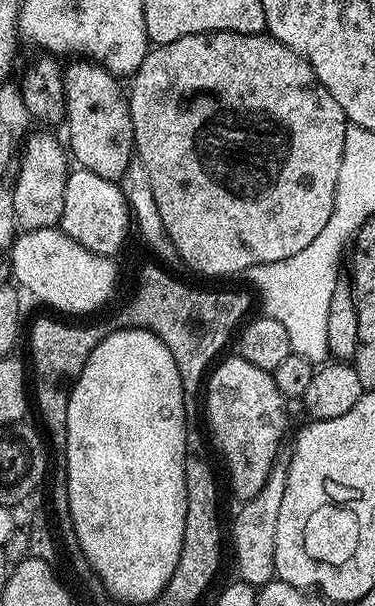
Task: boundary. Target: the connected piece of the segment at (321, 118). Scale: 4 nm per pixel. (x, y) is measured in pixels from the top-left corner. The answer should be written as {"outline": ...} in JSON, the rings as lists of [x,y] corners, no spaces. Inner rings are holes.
{"outline":[[[207,31],[153,46],[130,82],[132,88],[127,88],[126,98],[132,122],[134,155],[149,174],[157,217],[181,260],[184,258],[194,270],[204,275],[240,275],[243,271],[244,274],[251,272],[258,265],[286,261],[286,257],[294,257],[294,253],[306,249],[306,245],[318,237],[332,212],[338,168],[342,166],[346,120],[334,97],[320,86],[303,57],[267,33],[243,35],[233,31]]]}

